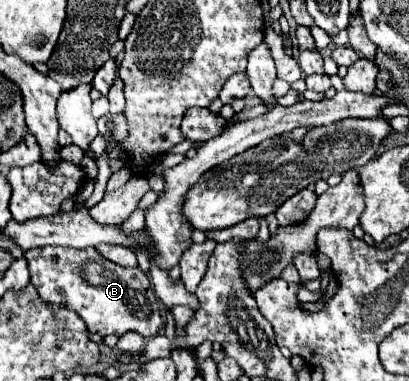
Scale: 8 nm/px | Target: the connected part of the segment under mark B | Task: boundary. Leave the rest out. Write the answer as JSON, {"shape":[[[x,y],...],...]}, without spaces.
{"shape":[[[57,245],[29,249],[25,259],[29,261],[31,283],[47,307],[53,311],[61,307],[75,311],[91,333],[121,337],[133,331],[149,339],[163,331],[161,303],[153,293],[149,275],[139,267],[121,267],[97,253],[95,247],[73,249]]]}

